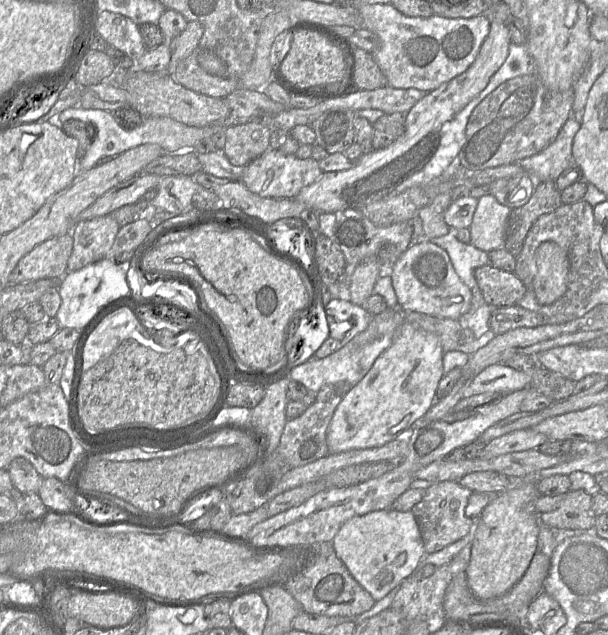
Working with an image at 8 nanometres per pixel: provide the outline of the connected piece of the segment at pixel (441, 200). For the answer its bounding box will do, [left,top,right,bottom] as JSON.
[418,192,452,239]

